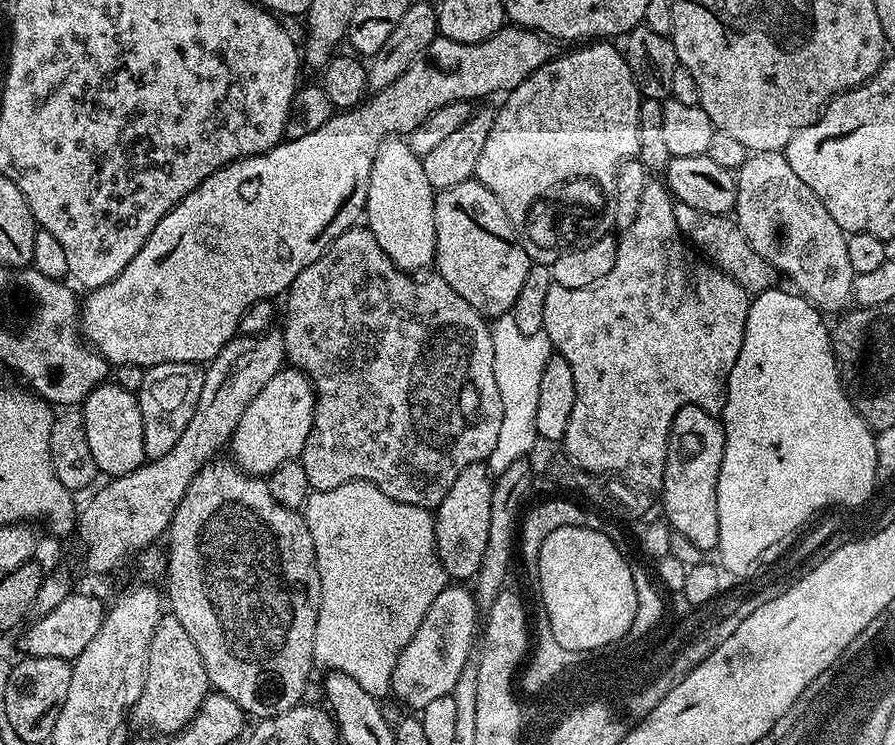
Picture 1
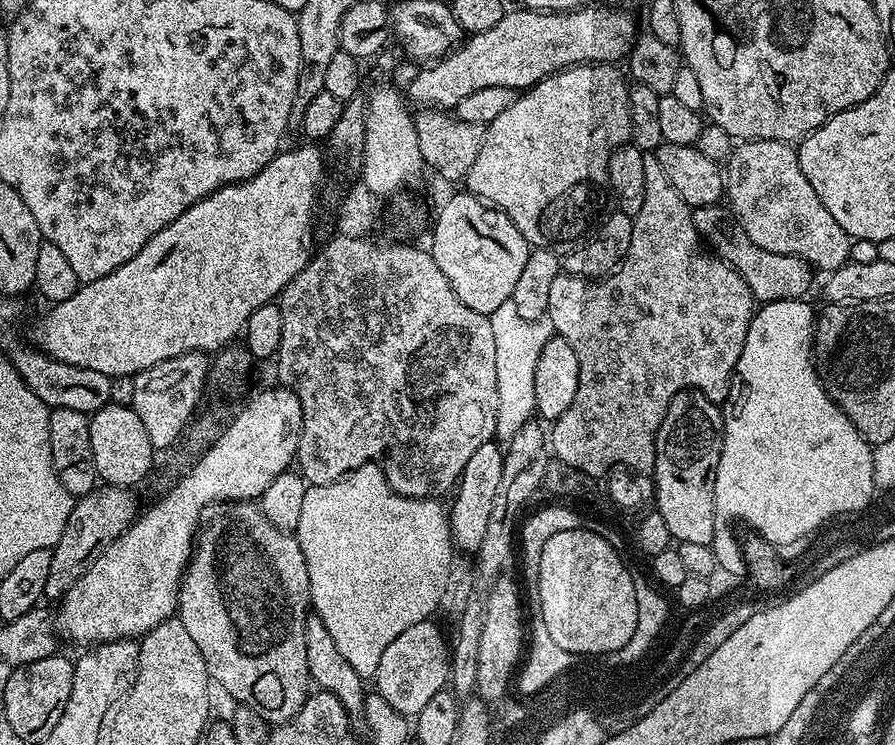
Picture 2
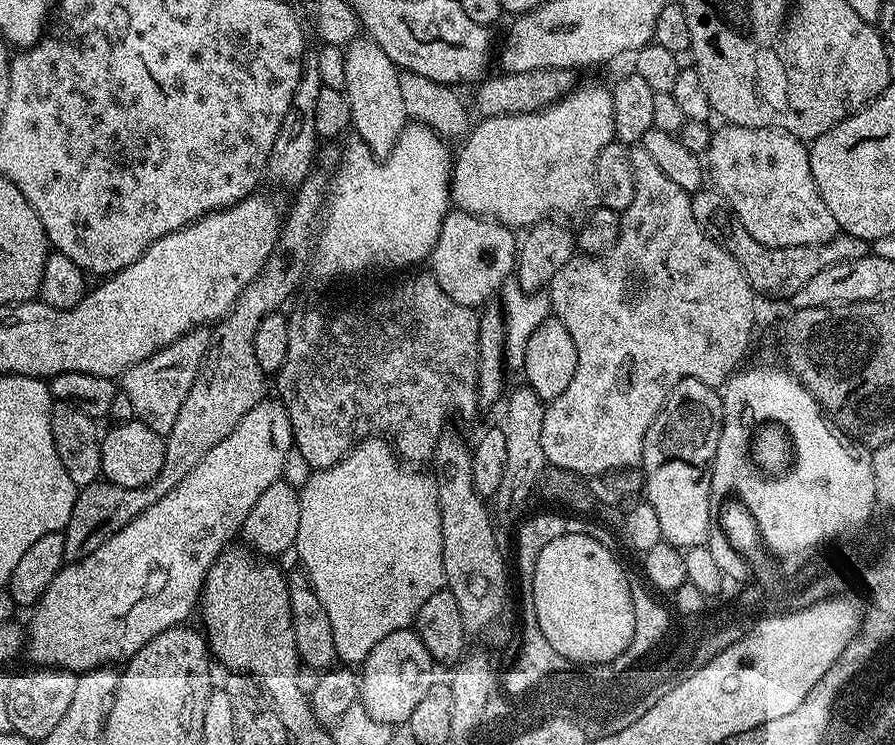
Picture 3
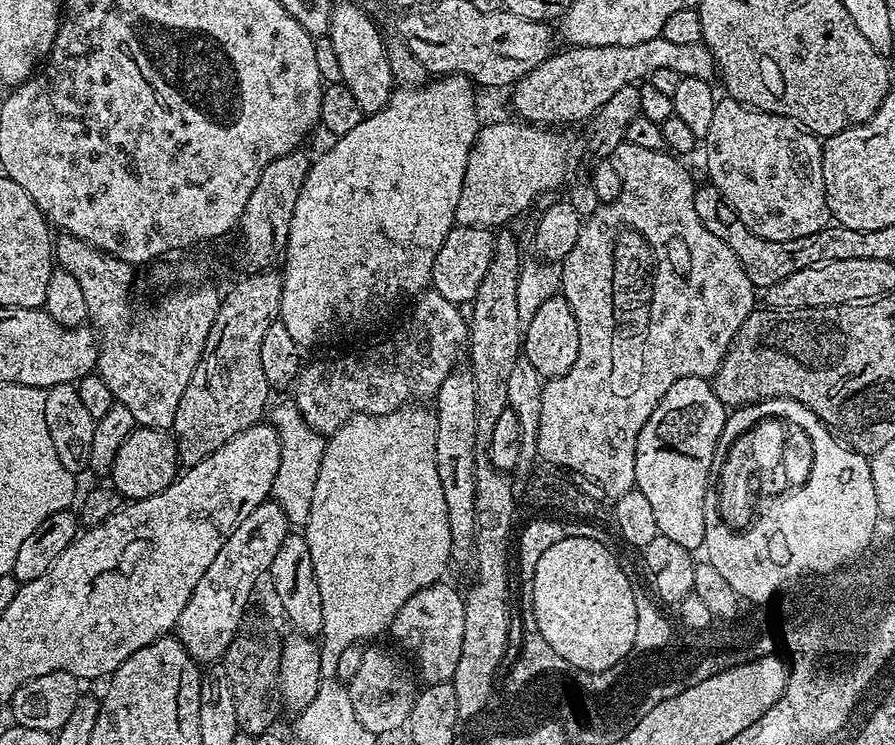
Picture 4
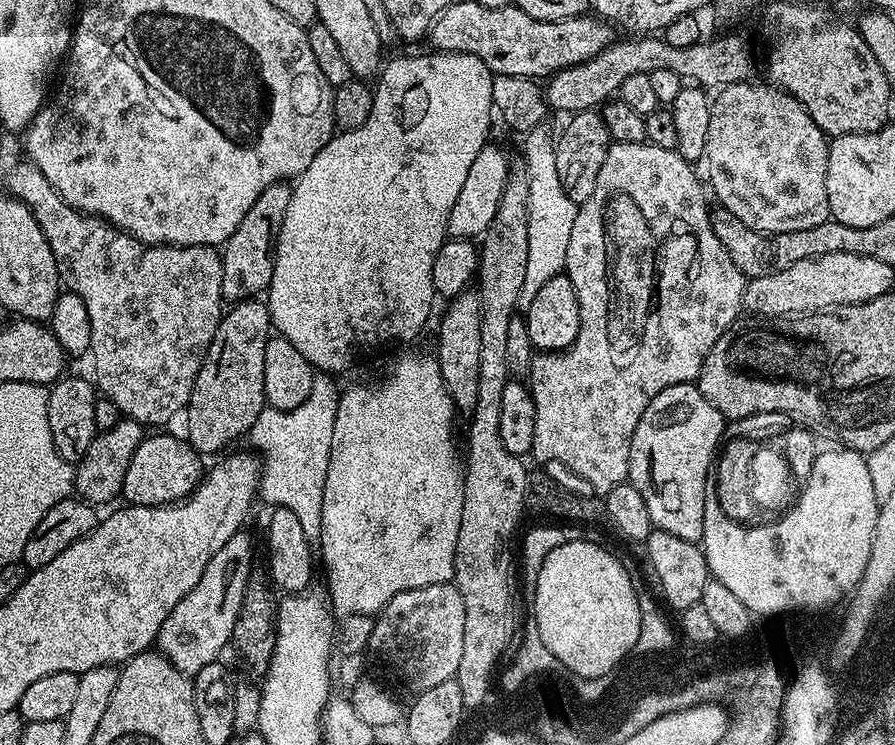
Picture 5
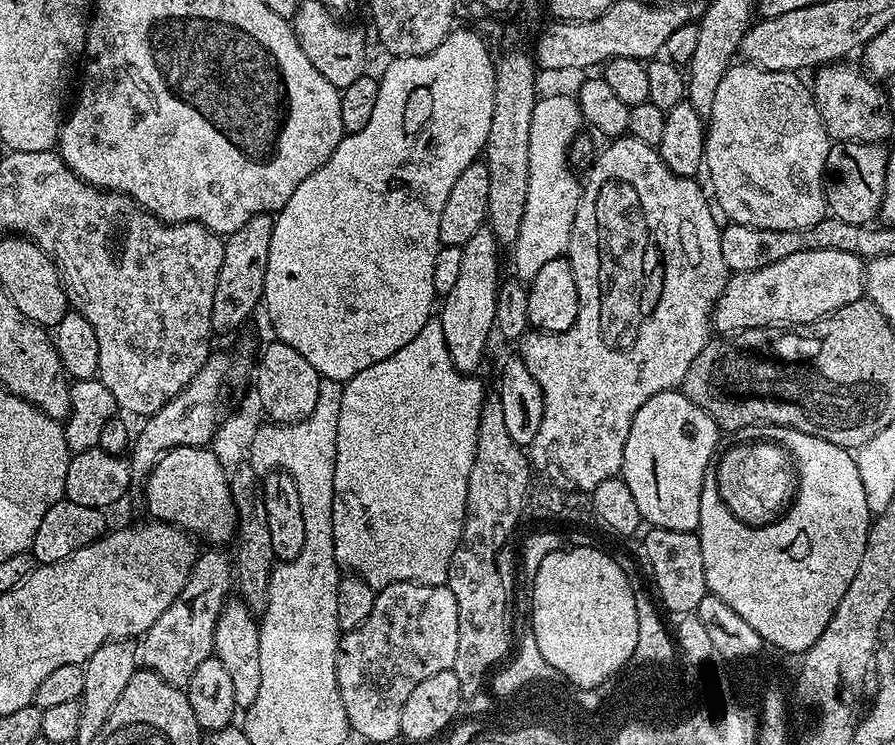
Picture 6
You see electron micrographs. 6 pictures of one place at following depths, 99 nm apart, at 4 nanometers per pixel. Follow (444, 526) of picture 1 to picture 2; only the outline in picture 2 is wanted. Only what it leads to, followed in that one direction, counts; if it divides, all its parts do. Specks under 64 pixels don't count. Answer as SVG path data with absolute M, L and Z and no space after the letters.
M495 439L482 442L474 455L466 461L460 479L451 497L452 508L447 509L448 526L452 531L452 542L468 554L475 554L478 546L482 546L482 538L486 535L486 526L490 519L490 510L494 507L494 497L498 495L498 485L502 479L504 465L504 448Z

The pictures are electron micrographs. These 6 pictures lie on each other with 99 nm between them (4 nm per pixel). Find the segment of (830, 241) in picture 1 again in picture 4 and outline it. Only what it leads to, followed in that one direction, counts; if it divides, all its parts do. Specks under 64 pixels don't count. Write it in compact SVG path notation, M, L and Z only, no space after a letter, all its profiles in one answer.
M731 98L717 99L710 130L702 138L702 152L703 148L711 187L717 188L754 235L786 242L829 227L821 141L790 118L759 112Z

